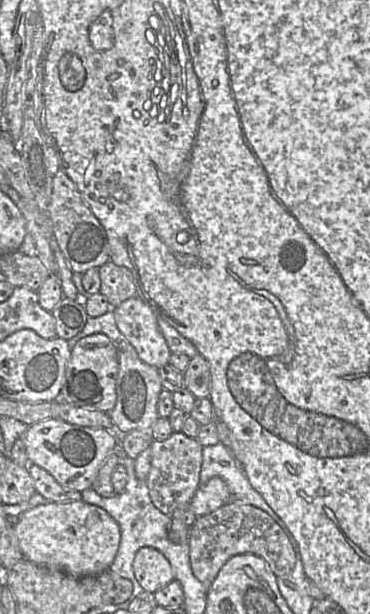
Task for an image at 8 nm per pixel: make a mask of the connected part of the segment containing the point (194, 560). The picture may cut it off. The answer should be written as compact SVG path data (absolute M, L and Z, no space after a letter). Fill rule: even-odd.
M228 503L209 514L197 517L189 527L187 542L193 574L207 592L223 565L232 556L259 556L267 562L277 578L289 573L296 562L295 550L284 529L266 512L252 505Z

